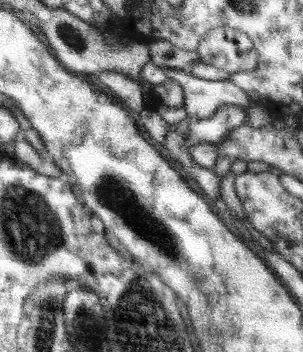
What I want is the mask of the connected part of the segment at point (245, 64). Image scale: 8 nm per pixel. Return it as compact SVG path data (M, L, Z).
M232 27L213 28L203 36L195 51L199 54L198 62L229 73L254 70L258 62L249 36Z

